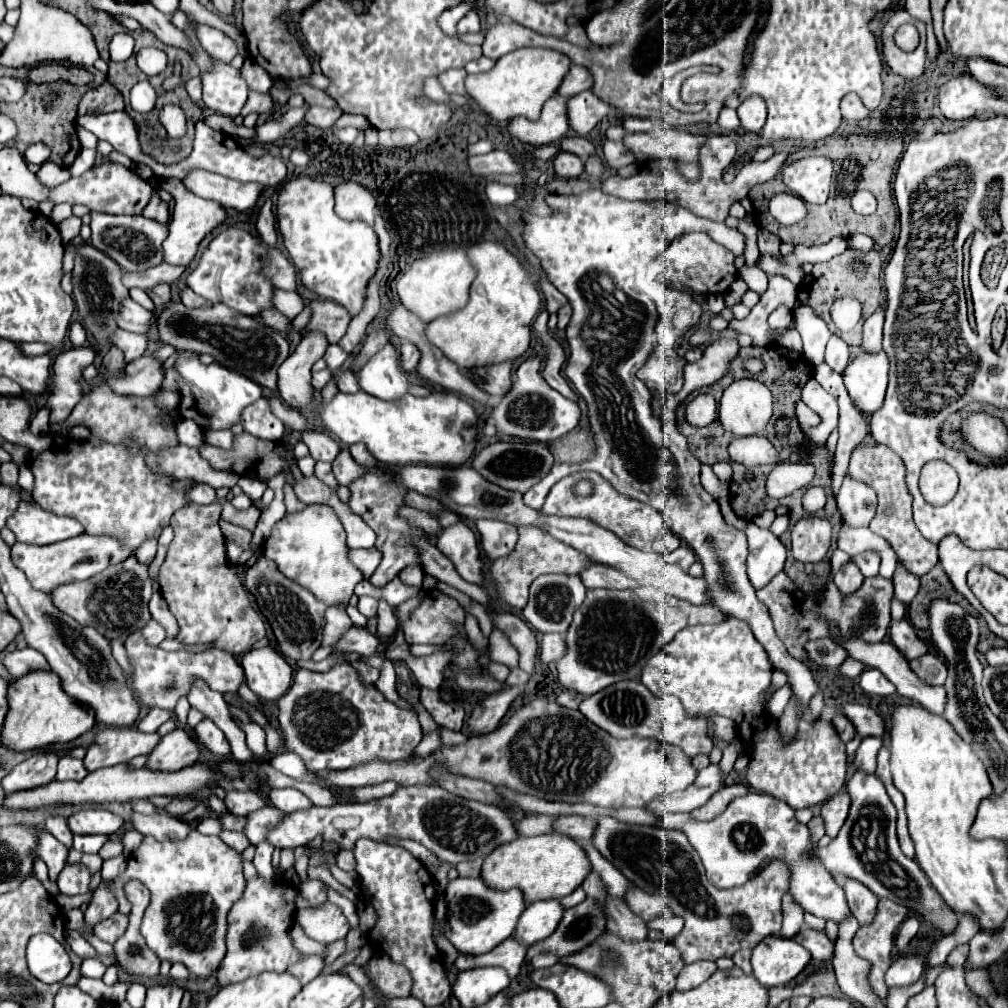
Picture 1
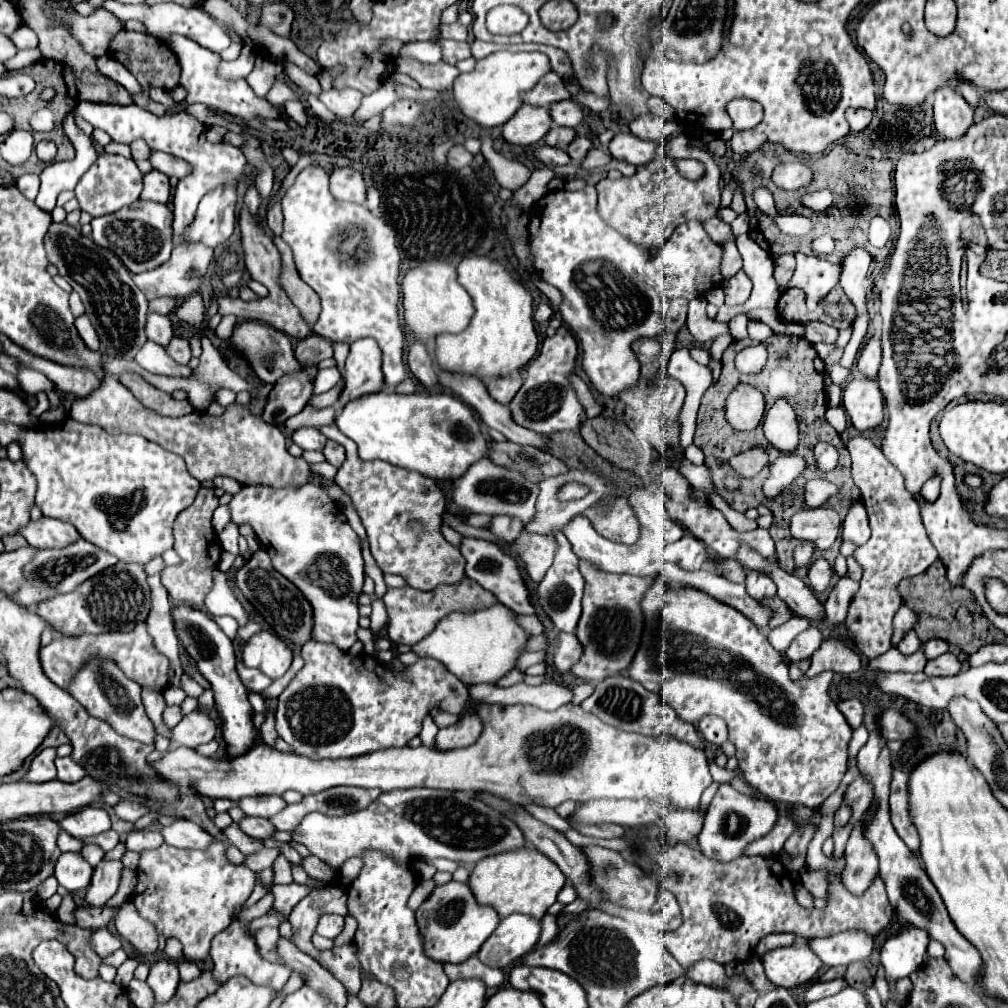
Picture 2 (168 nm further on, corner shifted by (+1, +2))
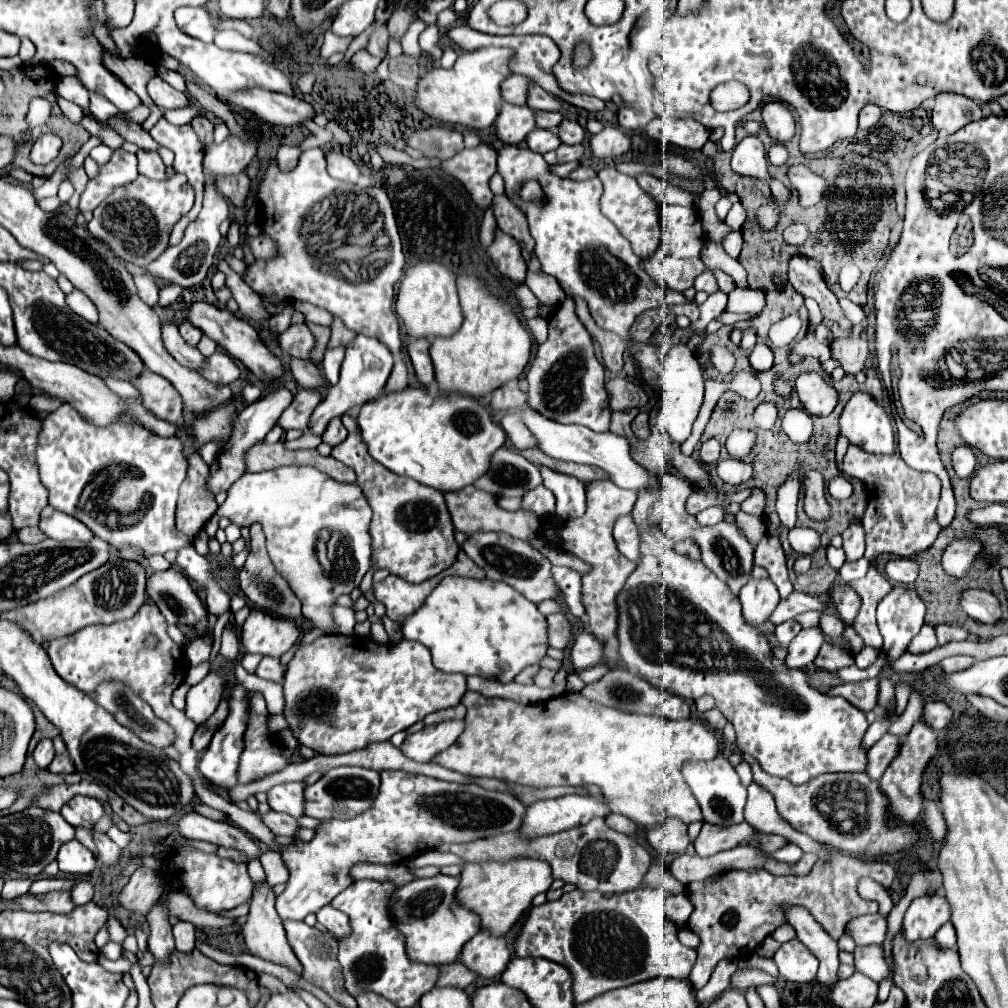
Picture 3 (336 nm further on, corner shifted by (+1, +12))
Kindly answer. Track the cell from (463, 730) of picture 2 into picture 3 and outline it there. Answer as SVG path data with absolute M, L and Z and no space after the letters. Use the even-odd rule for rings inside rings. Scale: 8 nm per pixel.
M453 720L453 722L441 722L433 726L425 726L423 730L415 734L407 734L403 746L399 750L403 756L415 760L415 762L431 762L435 754L441 750L449 748L457 736L463 732L465 724L463 720Z

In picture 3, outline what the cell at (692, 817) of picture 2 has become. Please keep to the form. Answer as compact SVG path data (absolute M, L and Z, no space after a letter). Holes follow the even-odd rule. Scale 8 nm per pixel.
M667 818L661 826L651 830L649 842L661 858L665 858L669 854L683 854L689 846L687 826L681 820Z

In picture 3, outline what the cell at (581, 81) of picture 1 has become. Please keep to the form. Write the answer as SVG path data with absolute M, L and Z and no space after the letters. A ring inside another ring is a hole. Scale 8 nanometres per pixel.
M511 74L501 82L501 98L509 104L517 104L517 106L525 106L527 100L527 86L531 84L529 78L525 76L517 76Z

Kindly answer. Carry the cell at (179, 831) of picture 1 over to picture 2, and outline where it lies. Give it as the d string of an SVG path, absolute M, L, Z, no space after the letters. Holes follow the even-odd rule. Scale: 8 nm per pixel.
M175 820L169 826L161 826L159 834L169 846L175 848L205 848L213 842L213 838L189 820Z

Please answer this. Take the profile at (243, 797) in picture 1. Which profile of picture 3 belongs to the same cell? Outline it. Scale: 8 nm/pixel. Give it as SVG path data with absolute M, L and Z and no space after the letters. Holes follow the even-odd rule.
M287 782L273 786L267 796L267 802L275 812L285 812L293 818L305 816L305 782Z

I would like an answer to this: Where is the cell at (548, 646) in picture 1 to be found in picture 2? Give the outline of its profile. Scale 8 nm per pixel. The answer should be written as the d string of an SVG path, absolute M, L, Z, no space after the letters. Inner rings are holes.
M559 634L557 638L557 648L553 652L553 664L559 672L567 674L571 670L571 666L581 658L583 654L583 648L577 640L575 634Z

